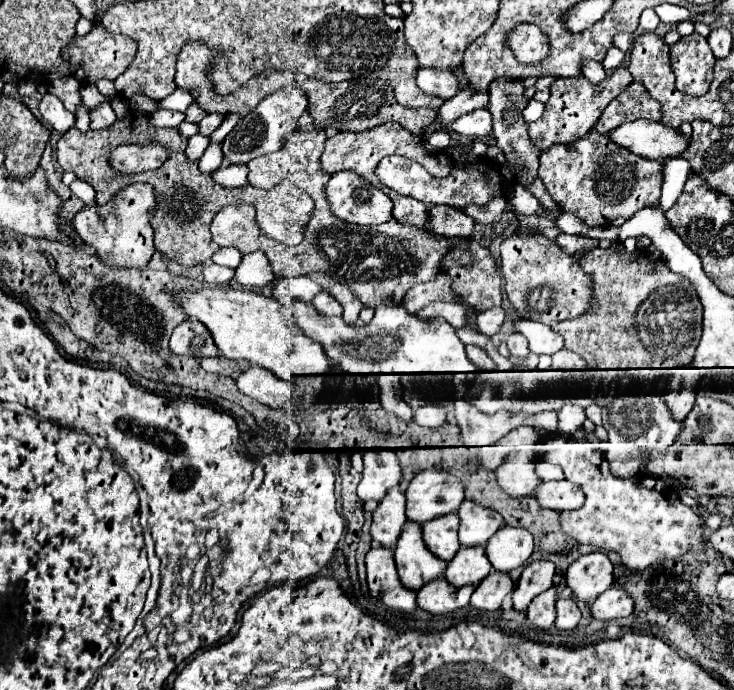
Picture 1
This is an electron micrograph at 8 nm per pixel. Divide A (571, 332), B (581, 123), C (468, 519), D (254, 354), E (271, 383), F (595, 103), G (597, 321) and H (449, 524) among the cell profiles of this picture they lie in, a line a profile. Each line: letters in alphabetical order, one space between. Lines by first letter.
A G
B F
C
D
E
H

